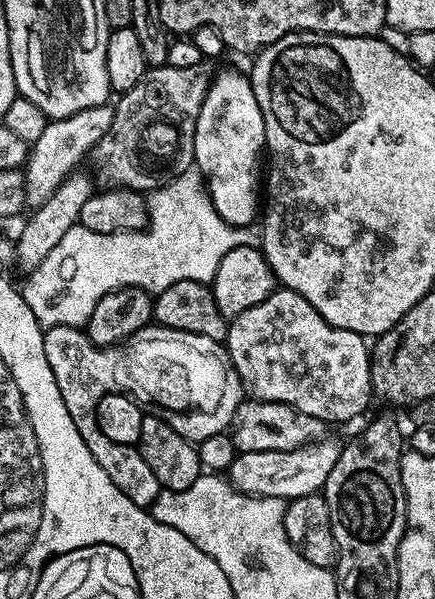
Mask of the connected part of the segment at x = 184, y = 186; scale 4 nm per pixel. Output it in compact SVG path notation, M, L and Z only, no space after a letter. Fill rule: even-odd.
M193 166L179 174L173 182L159 186L146 198L148 204L148 225L143 230L128 230L124 234L99 234L90 232L90 228L79 224L72 226L62 240L38 264L36 270L27 275L28 283L22 286L26 304L30 304L30 312L40 322L41 327L78 326L87 327L90 312L94 312L94 304L102 300L112 290L120 290L123 286L137 286L149 292L159 292L170 288L178 280L194 280L211 283L214 272L218 272L218 264L222 256L236 247L261 245L261 229L255 225L232 226L218 216L208 195L208 187L204 185L204 175Z

